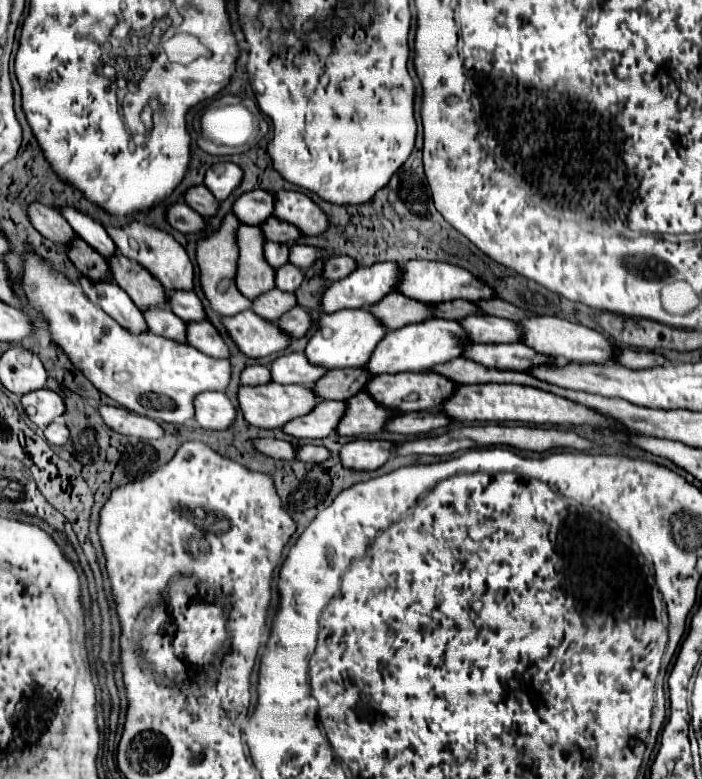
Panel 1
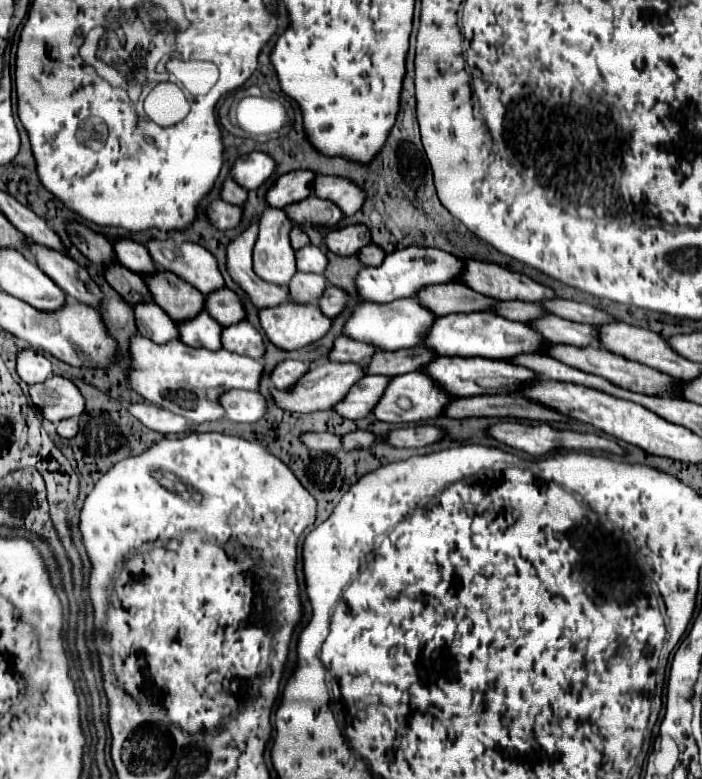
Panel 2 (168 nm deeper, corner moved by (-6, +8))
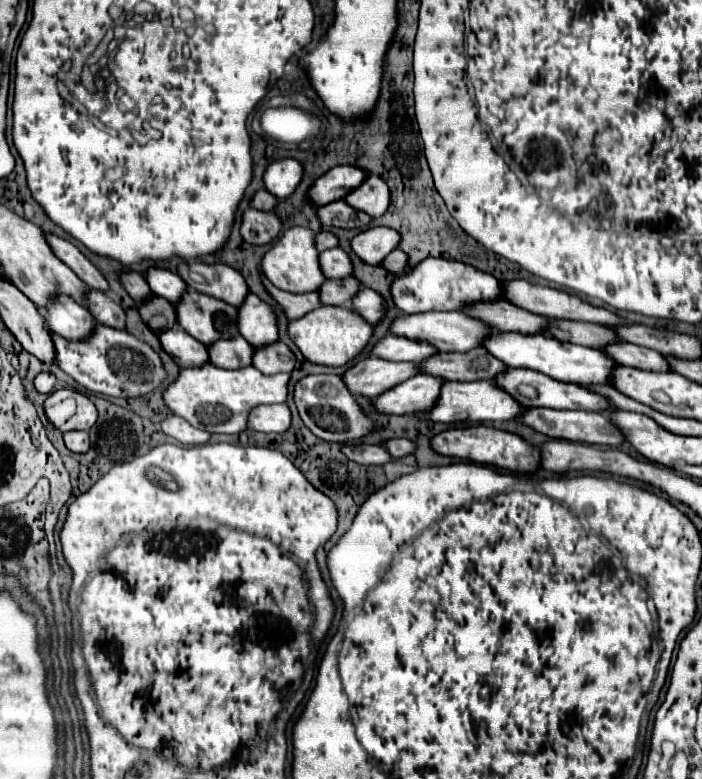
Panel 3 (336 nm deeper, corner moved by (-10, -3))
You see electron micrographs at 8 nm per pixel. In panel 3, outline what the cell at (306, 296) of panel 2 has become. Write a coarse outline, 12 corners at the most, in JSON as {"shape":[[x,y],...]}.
{"shape":[[353,275],[327,279],[319,293],[321,303],[351,307],[361,289]]}

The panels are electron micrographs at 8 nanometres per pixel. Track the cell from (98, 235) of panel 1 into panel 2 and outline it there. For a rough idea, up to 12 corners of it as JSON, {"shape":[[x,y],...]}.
{"shape":[[129,238],[113,242],[117,262],[137,274],[153,274],[143,244]]}

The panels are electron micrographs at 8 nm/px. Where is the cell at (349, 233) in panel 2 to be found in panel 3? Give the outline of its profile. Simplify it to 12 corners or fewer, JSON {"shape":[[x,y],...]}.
{"shape":[[369,227],[353,239],[353,251],[379,265],[399,247],[399,231]]}

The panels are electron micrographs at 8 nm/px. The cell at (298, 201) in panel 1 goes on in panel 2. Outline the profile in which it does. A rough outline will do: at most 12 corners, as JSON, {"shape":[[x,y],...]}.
{"shape":[[315,176],[313,196],[353,216],[365,194],[351,180]]}

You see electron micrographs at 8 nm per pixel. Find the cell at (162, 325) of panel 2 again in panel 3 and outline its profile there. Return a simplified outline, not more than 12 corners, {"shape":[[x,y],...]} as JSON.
{"shape":[[169,329],[159,339],[179,367],[209,363],[207,347],[187,335]]}

